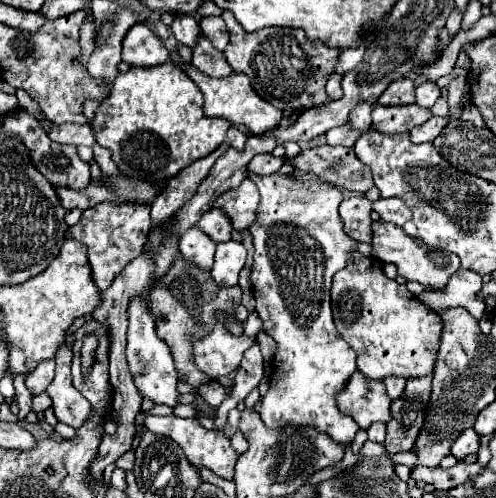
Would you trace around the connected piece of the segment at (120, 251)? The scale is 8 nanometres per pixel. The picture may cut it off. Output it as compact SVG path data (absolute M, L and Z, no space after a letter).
M103 203L95 209L83 211L81 221L67 229L67 239L75 239L87 245L87 259L91 265L93 283L99 287L99 291L105 291L113 283L113 279L121 273L121 269L143 251L149 227L151 219L147 205Z

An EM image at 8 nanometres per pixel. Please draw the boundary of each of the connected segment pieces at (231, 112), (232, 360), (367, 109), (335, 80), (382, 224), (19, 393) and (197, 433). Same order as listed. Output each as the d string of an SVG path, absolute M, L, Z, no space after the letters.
M181 63L181 67L201 89L201 93L205 97L205 103L203 103L205 115L223 117L233 125L245 125L255 135L263 135L265 131L277 127L279 121L283 119L283 111L279 111L277 107L273 107L271 103L267 103L265 99L255 95L255 89L251 87L251 79L247 79L247 75L229 75L227 79L211 79L207 75L203 75L201 71L195 71L193 65Z
M219 311L215 315L215 327L209 335L203 339L191 339L191 353L193 363L209 377L219 379L223 375L229 375L235 371L243 359L243 353L255 343L255 339L247 337L245 333L235 337L225 329L227 319L233 319L231 315Z
M359 101L349 113L349 125L357 131L367 131L371 127L371 111L373 105L369 105L367 101Z
M333 73L327 81L327 95L329 99L341 99L343 91L341 91L341 77L337 73Z
M373 221L371 223L371 231L373 231L373 255L383 261L383 263L395 263L399 269L399 275L403 275L405 279L411 281L419 281L425 287L433 287L433 289L445 289L449 277L459 269L459 257L445 253L441 249L429 249L429 245L417 245L415 239L407 237L405 231L401 227L395 227L387 221Z
M14 375L14 387L16 390L15 402L18 404L18 420L25 420L27 414L32 410L32 394L25 385L24 375Z
M147 415L145 423L143 423L151 433L159 433L159 435L167 435L171 437L175 443L181 445L183 451L187 451L187 459L195 465L195 467L205 467L209 471L213 471L215 475L219 475L221 479L229 479L233 481L233 469L237 463L237 453L231 449L229 439L221 433L221 431L209 431L205 427L199 425L197 419L181 419L181 417L153 417Z

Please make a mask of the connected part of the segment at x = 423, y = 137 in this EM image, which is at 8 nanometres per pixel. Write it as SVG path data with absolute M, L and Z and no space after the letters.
M431 117L427 123L415 127L409 131L409 139L413 143L425 143L425 141L433 141L441 129L447 125L447 119L445 117Z

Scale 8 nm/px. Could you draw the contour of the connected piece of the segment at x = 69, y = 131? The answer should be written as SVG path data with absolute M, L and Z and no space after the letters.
M63 123L63 125L53 125L47 135L55 141L61 143L73 143L73 145L95 145L95 137L91 135L89 125L75 125L75 123Z

